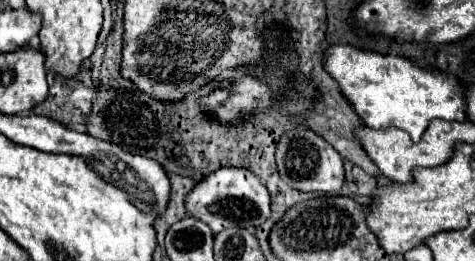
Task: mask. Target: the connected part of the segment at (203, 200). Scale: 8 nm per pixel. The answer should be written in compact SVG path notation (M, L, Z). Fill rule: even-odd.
M220 168L212 174L208 174L202 182L194 186L186 194L184 200L186 212L202 220L204 224L210 226L214 234L226 230L226 228L256 228L260 226L268 216L270 216L270 194L268 190L260 184L260 180L244 168Z

